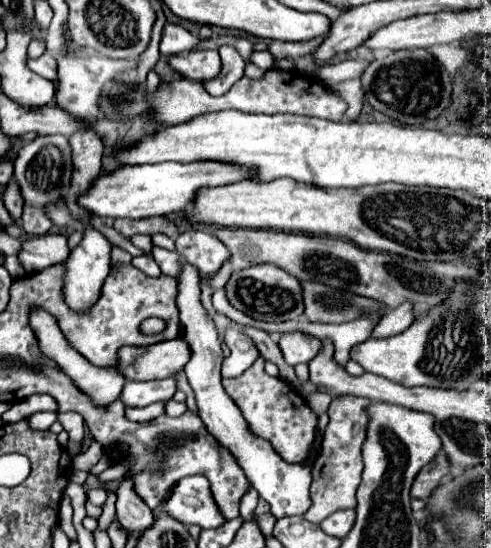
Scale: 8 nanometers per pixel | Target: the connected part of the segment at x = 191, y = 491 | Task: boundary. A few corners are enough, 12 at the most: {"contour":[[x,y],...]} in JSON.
{"contour":[[204,475],[180,479],[162,511],[202,529],[226,523]]}

